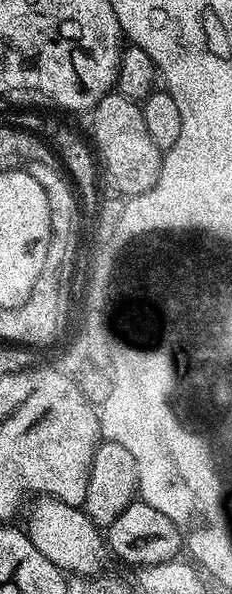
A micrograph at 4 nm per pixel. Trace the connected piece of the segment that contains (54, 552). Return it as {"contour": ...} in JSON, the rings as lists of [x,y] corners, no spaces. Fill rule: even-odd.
{"contour":[[[42,497],[37,500],[36,515],[28,519],[26,532],[36,549],[43,550],[63,572],[90,577],[101,572],[106,557],[101,530],[87,517],[85,510],[68,505],[59,499]]]}

